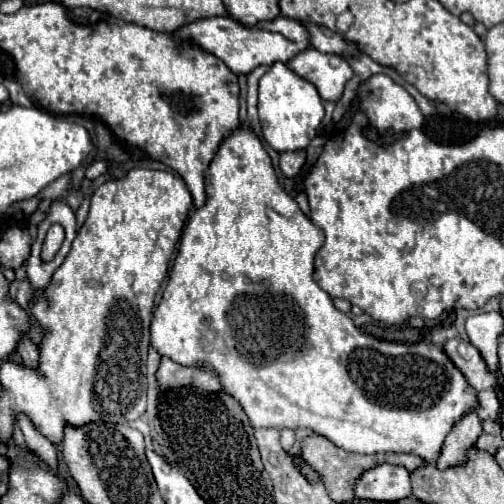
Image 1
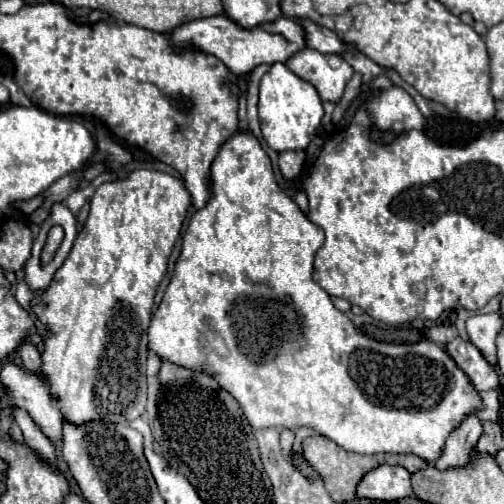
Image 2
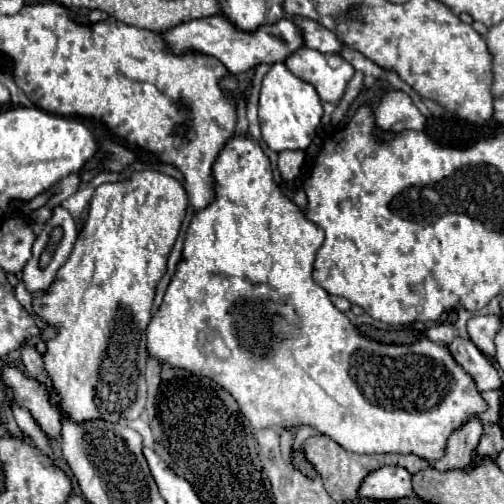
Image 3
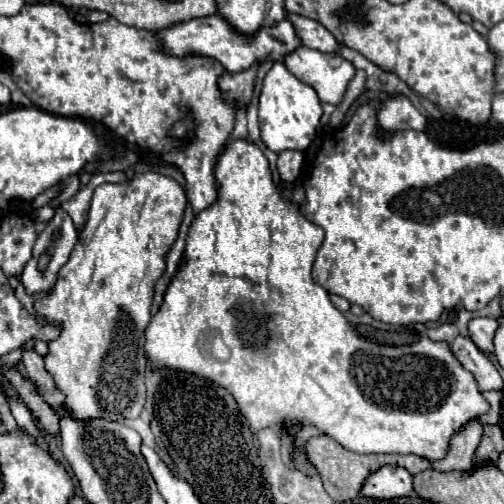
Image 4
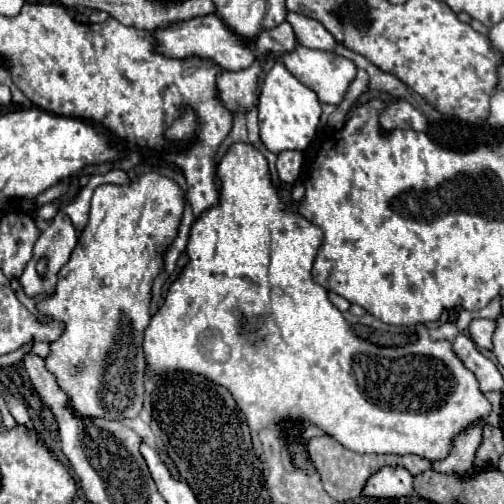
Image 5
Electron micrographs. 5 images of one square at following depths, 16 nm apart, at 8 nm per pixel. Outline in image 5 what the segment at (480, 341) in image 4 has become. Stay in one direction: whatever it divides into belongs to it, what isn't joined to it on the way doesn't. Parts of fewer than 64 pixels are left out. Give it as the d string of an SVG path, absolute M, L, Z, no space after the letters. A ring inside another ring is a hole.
M474 320L470 324L470 338L478 346L492 350L492 328L496 328L494 320Z

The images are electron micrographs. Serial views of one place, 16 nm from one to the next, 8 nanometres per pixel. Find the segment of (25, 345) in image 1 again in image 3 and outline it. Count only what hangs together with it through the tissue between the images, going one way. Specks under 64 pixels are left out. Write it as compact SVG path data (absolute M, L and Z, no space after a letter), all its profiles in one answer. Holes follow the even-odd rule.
M22 346L22 362L24 362L24 366L26 366L26 372L28 372L36 382L40 382L40 384L46 388L48 400L50 400L50 402L60 402L62 398L60 398L60 394L54 392L54 388L52 388L52 380L50 380L50 376L48 376L46 370L44 370L42 356L40 356L32 346Z

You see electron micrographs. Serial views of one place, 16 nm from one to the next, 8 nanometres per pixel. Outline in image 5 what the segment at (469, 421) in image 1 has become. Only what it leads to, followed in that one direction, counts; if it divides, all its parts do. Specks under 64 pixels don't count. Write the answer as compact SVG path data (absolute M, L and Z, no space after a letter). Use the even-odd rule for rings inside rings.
M474 424L464 432L464 436L456 438L456 444L448 458L432 462L432 468L442 474L466 474L472 470L474 464L474 454L480 448L482 442L482 426Z

